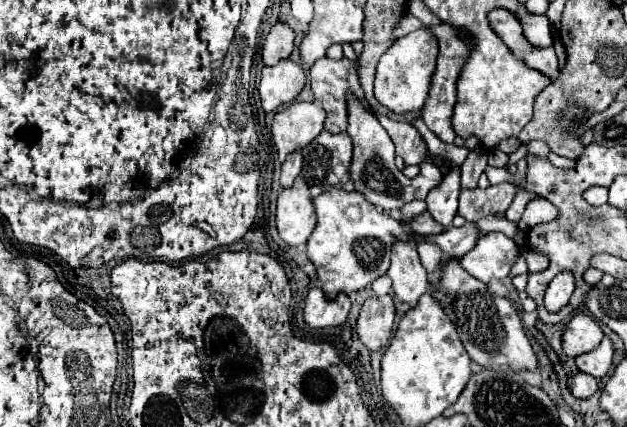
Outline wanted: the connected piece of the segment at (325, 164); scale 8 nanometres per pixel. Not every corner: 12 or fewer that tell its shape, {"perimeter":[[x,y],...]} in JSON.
{"perimeter":[[322,131],[302,149],[308,185],[350,179],[352,139]]}

